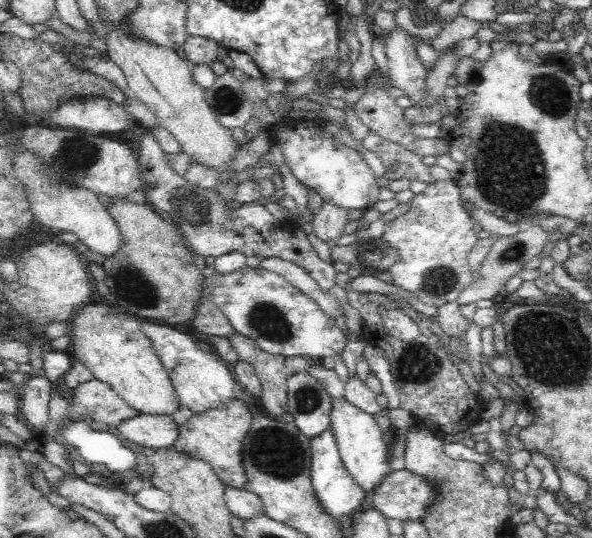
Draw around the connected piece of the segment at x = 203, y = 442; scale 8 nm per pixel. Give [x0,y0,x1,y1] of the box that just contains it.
[171,399,253,489]

